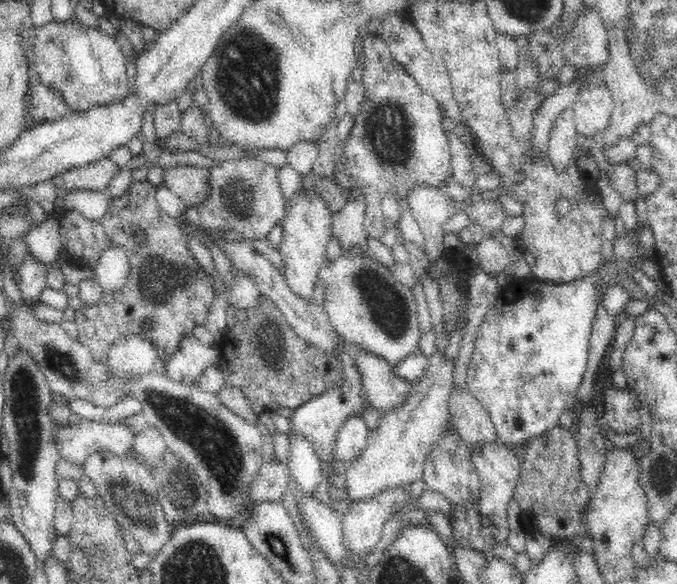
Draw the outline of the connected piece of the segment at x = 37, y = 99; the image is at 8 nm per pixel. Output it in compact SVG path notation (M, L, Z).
M34 81L31 90L32 94L29 96L30 116L36 124L47 120L58 120L67 113L62 99L56 97L50 88Z

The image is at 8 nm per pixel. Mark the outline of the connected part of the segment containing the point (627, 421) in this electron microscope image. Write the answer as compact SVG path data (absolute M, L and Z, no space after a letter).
M608 386L603 389L604 420L606 429L613 435L630 434L641 424L640 407L642 404L628 388Z

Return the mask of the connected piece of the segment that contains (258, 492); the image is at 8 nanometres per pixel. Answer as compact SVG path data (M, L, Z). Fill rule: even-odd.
M277 460L264 463L249 488L249 495L256 501L282 502L288 480L292 478L288 471L289 466Z

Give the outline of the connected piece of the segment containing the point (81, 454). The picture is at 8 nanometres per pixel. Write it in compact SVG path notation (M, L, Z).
M81 419L78 424L59 428L52 441L60 459L82 466L99 449L109 450L115 455L128 451L133 437L133 431L125 421L98 423Z

